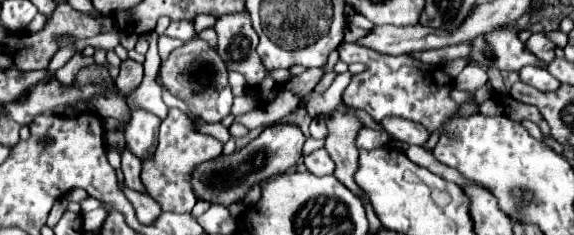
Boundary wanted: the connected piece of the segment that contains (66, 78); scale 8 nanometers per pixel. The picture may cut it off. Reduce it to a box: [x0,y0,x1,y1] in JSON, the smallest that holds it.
[58,54,94,86]

